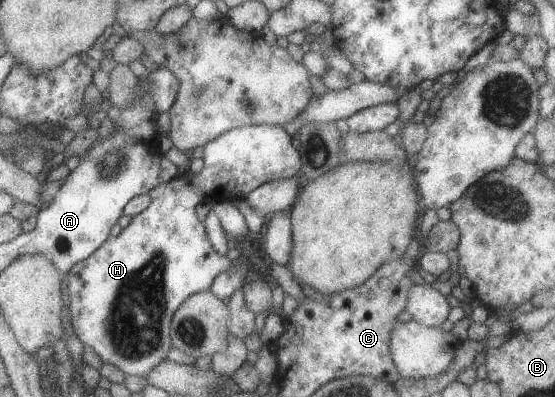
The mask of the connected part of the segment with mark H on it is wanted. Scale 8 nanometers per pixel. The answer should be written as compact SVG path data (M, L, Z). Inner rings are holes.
M257 124L254 126L243 126L240 128L230 129L217 137L214 137L209 143L206 143L203 147L202 154L203 167L200 174L191 174L188 179L185 175L177 175L167 182L161 182L157 187L153 187L149 193L151 203L149 207L131 217L129 224L123 228L120 233L115 237L108 237L91 255L87 255L85 259L77 261L75 265L71 266L71 269L66 273L67 279L67 295L69 296L69 315L70 322L73 326L73 331L79 341L79 346L91 347L97 355L99 355L102 363L109 363L122 371L123 374L137 375L145 378L147 371L151 367L155 367L157 363L161 363L163 359L166 359L167 353L172 349L171 337L170 337L170 321L171 317L181 305L182 301L185 301L187 297L193 295L195 292L205 291L211 285L211 282L219 273L231 273L231 262L226 257L221 257L219 253L215 253L213 246L209 243L207 235L205 233L205 227L202 221L199 221L195 216L195 206L197 204L210 204L223 201L232 201L234 199L245 198L245 195L253 189L257 189L259 185L271 182L277 179L287 179L299 175L300 171L300 155L298 150L291 145L291 137L287 135L284 126L273 124Z

